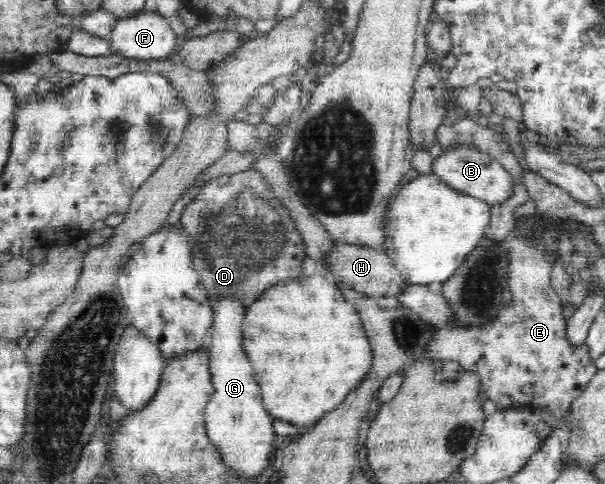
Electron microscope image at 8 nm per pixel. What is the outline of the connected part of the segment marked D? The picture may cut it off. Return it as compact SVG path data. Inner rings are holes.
M251 167L245 169L245 171L214 177L207 181L199 192L200 194L182 211L182 217L178 222L178 225L181 226L181 230L189 236L189 244L191 244L193 257L193 268L195 268L199 276L201 276L200 285L207 289L208 297L210 297L213 306L219 299L223 299L223 297L234 297L234 299L238 299L244 304L247 311L257 299L261 298L261 295L264 294L265 290L268 290L271 286L277 285L279 282L297 278L301 275L301 264L307 255L305 246L300 238L300 231L297 231L297 227L294 226L294 223L290 219L290 215L286 211L286 207L273 195L268 183L258 171L255 171Z

